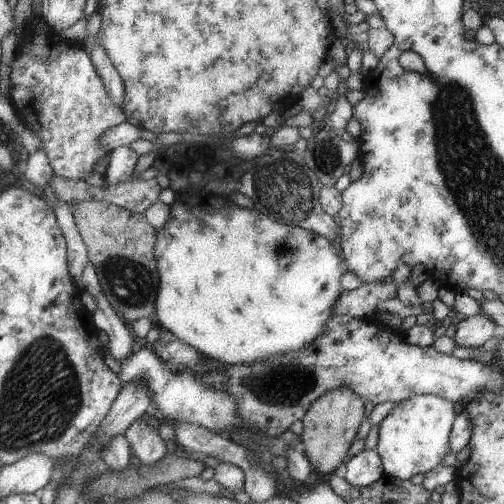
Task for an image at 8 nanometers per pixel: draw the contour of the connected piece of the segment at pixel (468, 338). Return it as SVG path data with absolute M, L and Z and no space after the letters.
M481 312L463 318L455 324L455 328L452 338L455 346L466 349L481 348L496 334L494 322Z

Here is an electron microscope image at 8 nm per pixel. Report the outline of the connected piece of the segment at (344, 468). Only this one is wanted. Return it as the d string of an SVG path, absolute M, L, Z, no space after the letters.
M362 449L358 454L341 464L338 475L344 477L350 485L363 488L375 482L383 474L382 462L378 452L371 449Z

